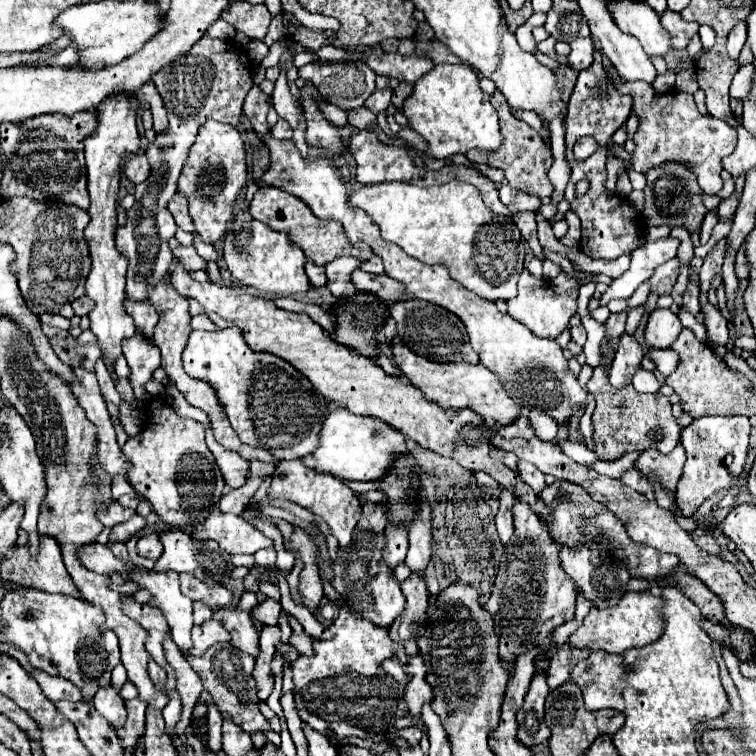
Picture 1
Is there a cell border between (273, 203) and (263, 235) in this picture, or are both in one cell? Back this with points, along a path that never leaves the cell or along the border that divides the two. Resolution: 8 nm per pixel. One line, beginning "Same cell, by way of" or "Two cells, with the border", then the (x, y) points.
Two cells, with the border (249, 211), (254, 219), (266, 223), (274, 231), (288, 235), (288, 239), (296, 247), (302, 249), (307, 260)

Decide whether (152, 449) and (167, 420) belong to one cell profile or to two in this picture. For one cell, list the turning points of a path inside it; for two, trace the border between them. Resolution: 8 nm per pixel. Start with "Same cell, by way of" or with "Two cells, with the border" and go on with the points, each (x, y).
Same cell, by way of (160, 435)

